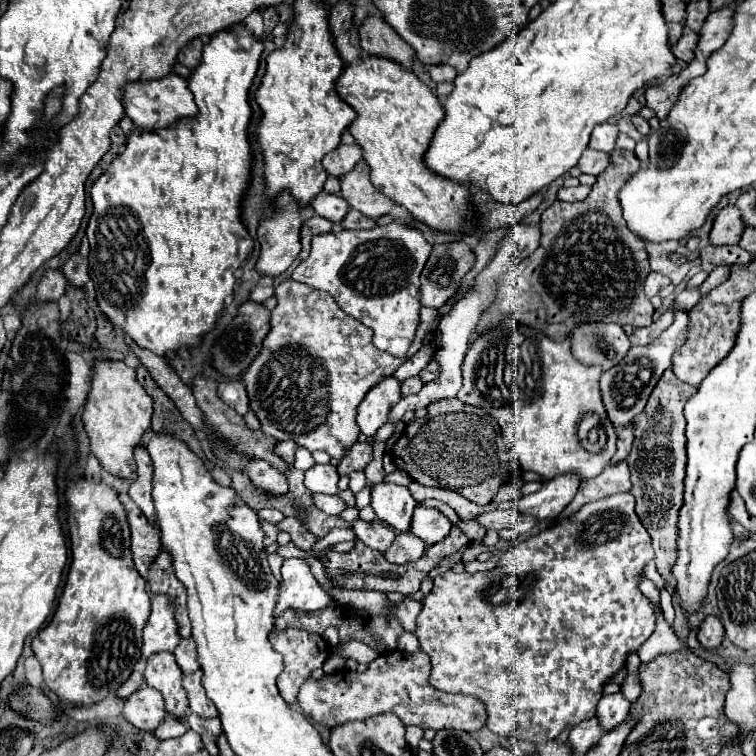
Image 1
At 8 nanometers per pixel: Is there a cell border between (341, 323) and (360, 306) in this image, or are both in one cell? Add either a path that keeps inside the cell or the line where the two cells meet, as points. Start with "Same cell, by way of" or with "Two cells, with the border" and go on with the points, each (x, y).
Two cells, with the border (304, 284), (330, 294), (338, 303), (340, 309), (346, 312), (346, 315), (357, 319), (373, 331), (374, 345), (380, 351), (389, 354)

